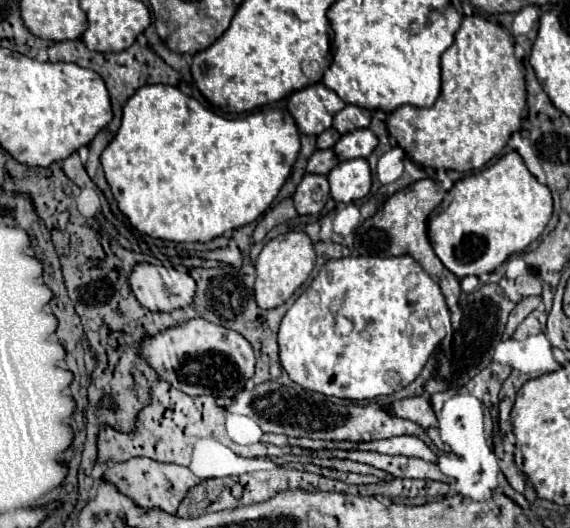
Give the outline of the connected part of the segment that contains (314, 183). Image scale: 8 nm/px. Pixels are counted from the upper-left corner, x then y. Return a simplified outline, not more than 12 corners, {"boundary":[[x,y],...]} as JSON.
{"boundary":[[306,174],[296,188],[298,214],[318,214],[328,198],[326,176]]}

